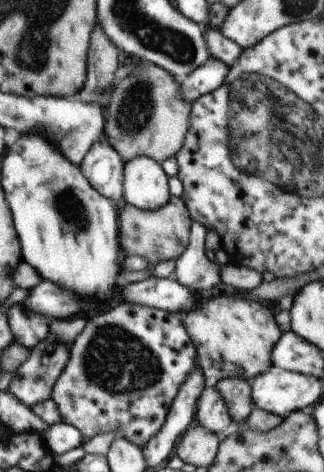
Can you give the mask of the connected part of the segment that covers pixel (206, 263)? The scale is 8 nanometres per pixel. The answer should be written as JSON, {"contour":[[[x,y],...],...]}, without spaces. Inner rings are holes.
{"contour":[[[192,222],[191,242],[188,250],[176,260],[173,277],[181,286],[185,286],[197,295],[201,290],[213,290],[222,282],[221,265],[213,263],[205,255],[205,236],[208,230]]]}

